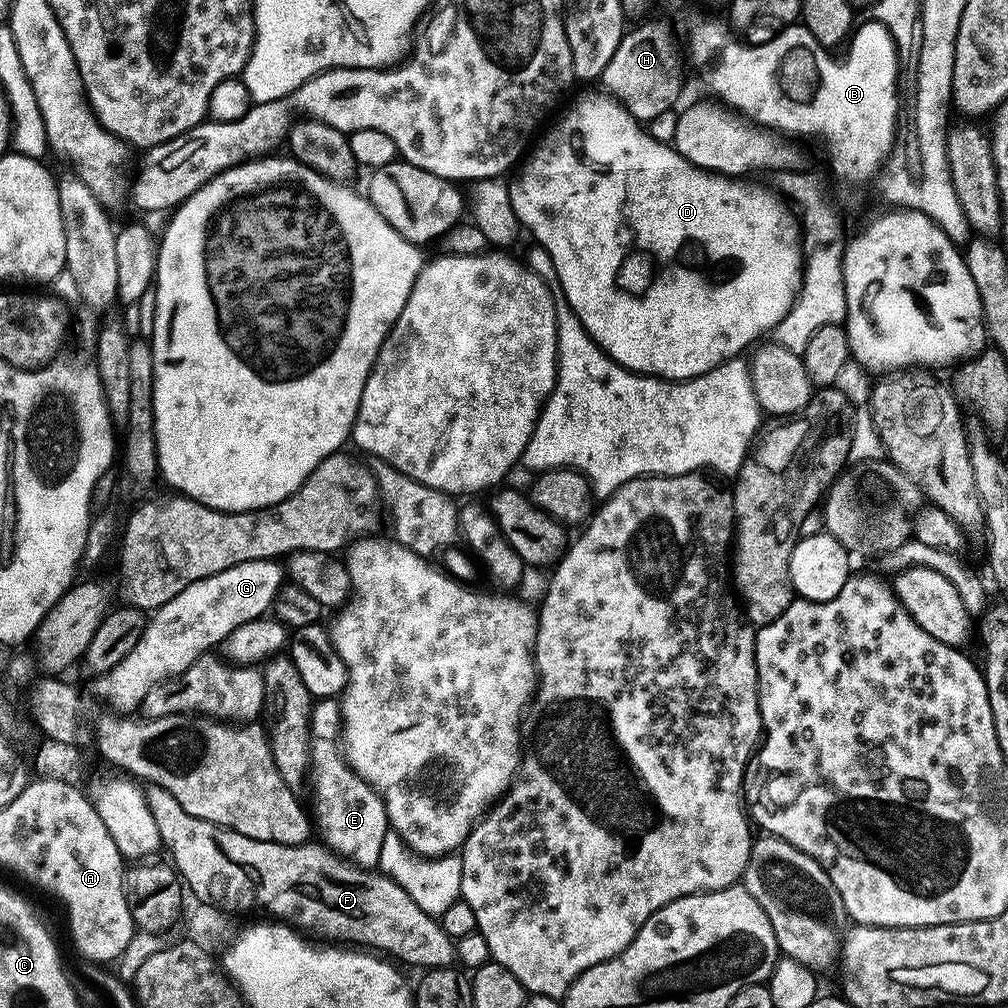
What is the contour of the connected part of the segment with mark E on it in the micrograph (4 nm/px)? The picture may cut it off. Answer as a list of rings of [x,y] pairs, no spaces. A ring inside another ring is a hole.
[[[320,698],[313,703],[310,732],[310,782],[316,786],[316,800],[320,803],[319,839],[345,860],[360,868],[375,869],[380,862],[382,842],[390,831],[388,815],[383,798],[348,764],[342,747],[342,704],[339,699]]]

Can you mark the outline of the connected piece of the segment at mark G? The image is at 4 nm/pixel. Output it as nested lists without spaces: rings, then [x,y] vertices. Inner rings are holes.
[[[247,560],[238,566],[230,566],[230,570],[222,570],[222,574],[214,574],[186,586],[182,594],[170,598],[170,602],[155,609],[145,623],[142,638],[136,643],[134,650],[126,654],[126,658],[122,658],[122,662],[118,662],[118,666],[114,666],[114,670],[107,674],[108,704],[112,707],[109,709],[116,714],[135,713],[142,698],[146,698],[146,690],[150,690],[150,686],[170,676],[180,676],[199,656],[211,653],[215,644],[223,645],[228,635],[238,630],[238,626],[261,619],[271,609],[281,584],[286,580],[285,569],[278,565],[276,560]]]

